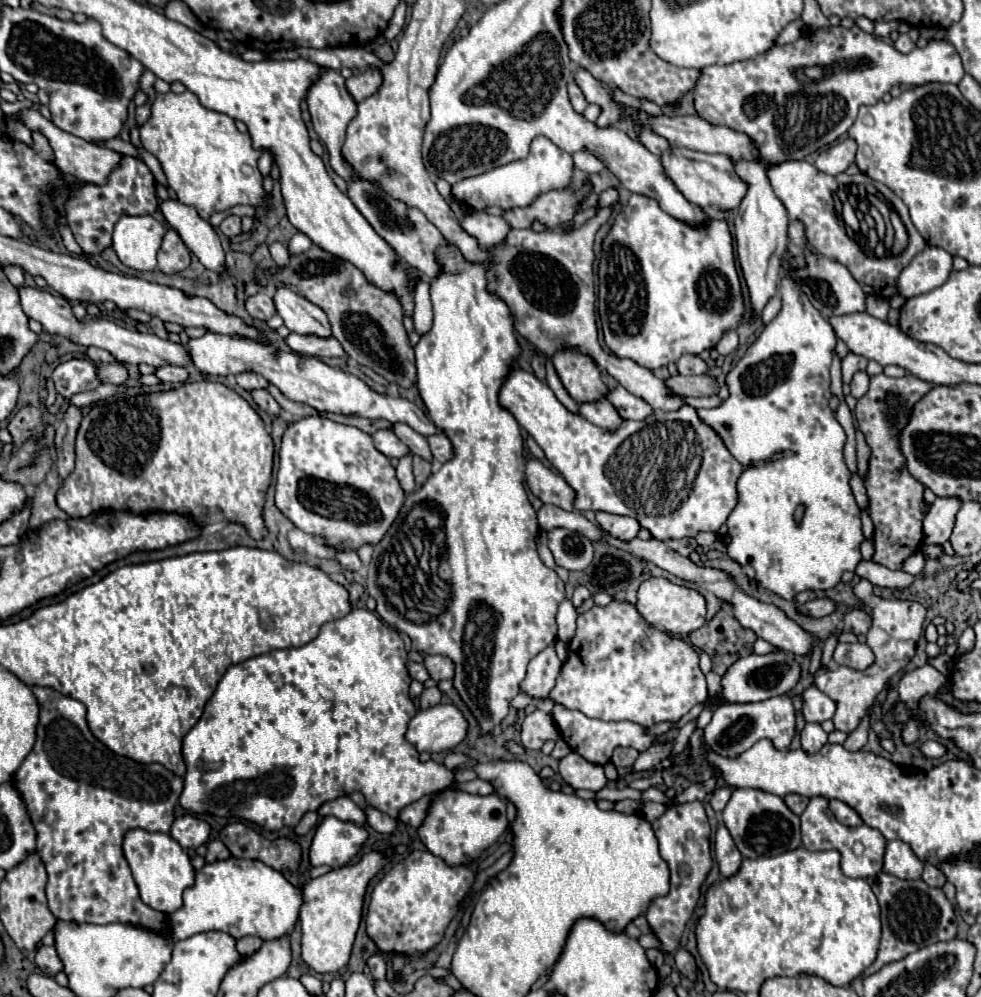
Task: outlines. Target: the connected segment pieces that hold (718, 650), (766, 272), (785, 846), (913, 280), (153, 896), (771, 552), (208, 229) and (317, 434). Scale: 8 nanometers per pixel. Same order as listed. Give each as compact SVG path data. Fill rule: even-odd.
M719 610L699 630L689 634L691 646L707 652L713 662L713 672L721 676L729 670L735 660L753 654L755 640L755 632L743 628L725 610Z
M735 162L735 168L743 180L747 180L749 190L743 202L735 212L735 238L737 238L737 258L749 288L749 302L753 314L759 314L771 296L777 294L777 284L781 278L781 262L787 250L787 224L789 216L783 208L781 200L771 192L771 184L767 184L767 172L763 172L763 164L747 164Z
M735 788L727 806L723 808L723 822L743 858L763 858L777 856L801 846L799 816L793 814L783 798L767 794L755 788Z
M927 246L901 272L897 292L905 298L919 296L947 282L951 274L951 256L937 246Z
M141 828L127 830L123 836L123 856L133 872L141 900L157 912L171 914L181 908L181 894L195 882L195 870L191 860L175 840L165 832L147 832Z
M789 274L783 276L779 292L783 298L781 312L765 326L757 342L749 346L745 356L727 374L731 396L719 408L697 410L697 416L719 434L733 458L741 464L755 464L737 482L739 500L727 518L731 534L727 554L751 570L767 590L785 600L793 600L803 590L829 590L839 584L845 570L853 572L861 562L859 546L865 536L861 532L861 510L849 488L851 472L843 458L847 436L829 408L829 366L837 336ZM799 504L805 506L805 514L801 522L795 522L793 512Z
M179 200L161 202L159 210L163 212L169 226L177 230L177 234L183 238L185 246L199 258L199 262L205 268L221 274L225 264L225 252L213 226L203 220L191 206L181 204Z
M307 416L293 420L283 432L275 506L295 528L321 536L329 552L343 548L357 550L363 544L381 542L403 502L405 492L391 460L383 456L373 446L373 438L359 428L321 416Z

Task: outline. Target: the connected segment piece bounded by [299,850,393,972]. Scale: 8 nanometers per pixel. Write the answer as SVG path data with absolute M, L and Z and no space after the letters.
M379 850L365 854L361 860L329 870L327 874L307 882L303 886L303 908L301 908L301 930L303 930L303 960L315 972L337 972L349 960L351 946L361 922L363 898L369 880L387 864L393 856L385 856Z

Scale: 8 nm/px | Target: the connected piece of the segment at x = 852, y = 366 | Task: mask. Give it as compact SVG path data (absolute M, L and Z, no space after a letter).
M849 352L845 358L843 358L843 382L849 384L853 374L859 372L859 370L865 370L867 368L867 360L863 356L855 356L853 352Z

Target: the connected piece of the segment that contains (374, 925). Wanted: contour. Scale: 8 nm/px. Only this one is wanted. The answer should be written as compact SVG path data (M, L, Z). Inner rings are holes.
M417 850L397 862L375 886L367 910L367 934L383 952L429 952L443 940L449 922L459 912L459 902L469 892L475 874L467 866L447 866L427 850Z

